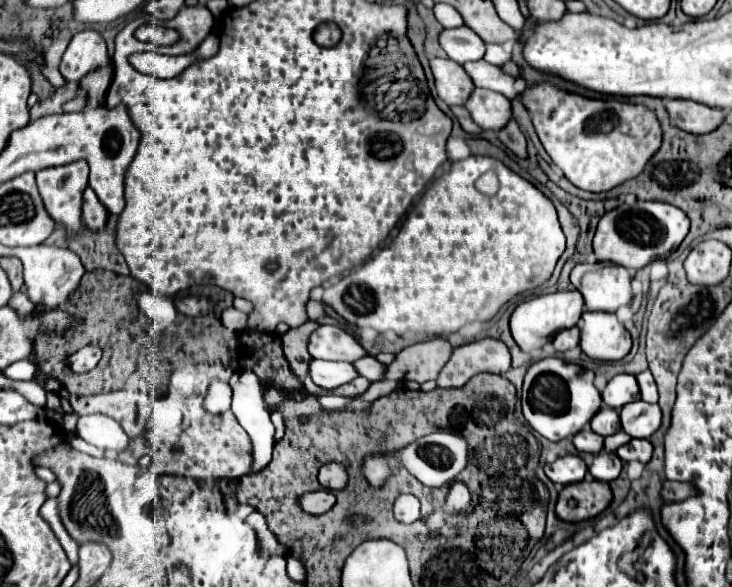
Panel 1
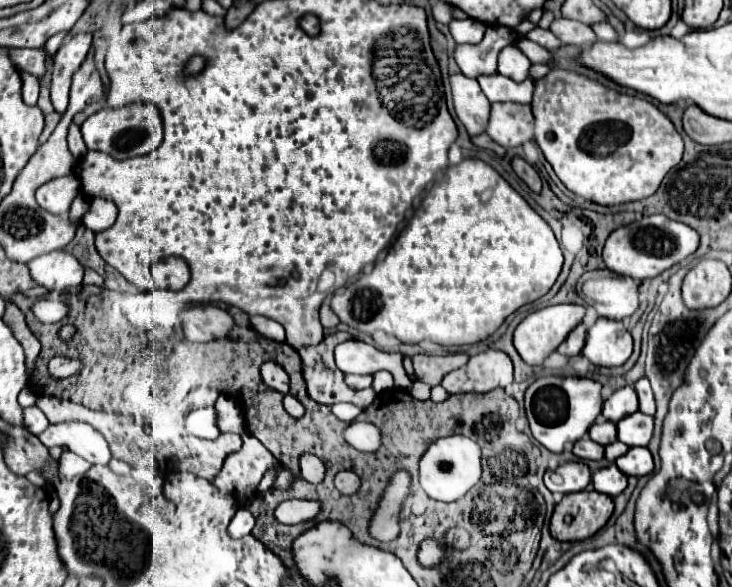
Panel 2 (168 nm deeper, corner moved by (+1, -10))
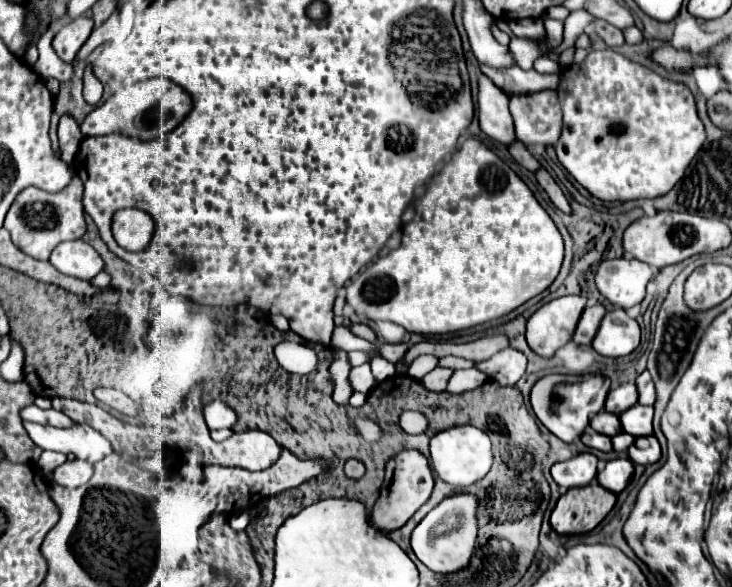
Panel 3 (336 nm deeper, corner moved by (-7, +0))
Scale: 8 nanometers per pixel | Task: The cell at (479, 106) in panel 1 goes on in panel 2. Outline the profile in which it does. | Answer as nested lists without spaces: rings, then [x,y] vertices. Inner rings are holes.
[[[492,104],[486,132],[496,144],[504,148],[522,146],[524,142],[534,140],[534,114],[530,104]]]

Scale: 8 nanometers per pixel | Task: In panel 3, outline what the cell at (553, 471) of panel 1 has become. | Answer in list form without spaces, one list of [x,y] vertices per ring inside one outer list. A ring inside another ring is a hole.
[[[578,454],[566,462],[558,462],[552,466],[552,478],[558,486],[574,488],[574,486],[586,486],[596,478],[596,462],[598,458],[594,454]]]

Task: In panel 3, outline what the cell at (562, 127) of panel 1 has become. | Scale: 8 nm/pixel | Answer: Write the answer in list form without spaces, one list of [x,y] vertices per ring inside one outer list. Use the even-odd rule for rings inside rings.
[[[592,50],[582,64],[570,64],[570,66],[562,68],[560,84],[558,84],[556,92],[558,92],[558,102],[562,104],[562,122],[564,122],[562,134],[560,134],[560,138],[554,146],[556,154],[558,154],[558,160],[592,196],[596,196],[600,200],[626,202],[626,200],[636,200],[636,198],[656,198],[656,196],[662,196],[662,194],[670,192],[674,188],[674,184],[684,176],[684,170],[688,168],[688,164],[692,162],[692,158],[696,156],[696,152],[700,150],[700,146],[706,138],[704,126],[702,126],[702,122],[696,114],[694,96],[684,84],[676,84],[672,80],[666,80],[660,74],[656,74],[654,70],[650,70],[646,66],[640,66],[636,62],[630,62],[622,54],[616,54],[614,50]]]

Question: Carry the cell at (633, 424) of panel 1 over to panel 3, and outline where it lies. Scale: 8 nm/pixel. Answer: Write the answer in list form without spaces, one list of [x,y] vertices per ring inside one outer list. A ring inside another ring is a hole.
[[[636,404],[636,406],[632,406],[620,414],[622,430],[636,436],[636,438],[638,436],[650,436],[652,434],[652,416],[654,416],[652,406]]]

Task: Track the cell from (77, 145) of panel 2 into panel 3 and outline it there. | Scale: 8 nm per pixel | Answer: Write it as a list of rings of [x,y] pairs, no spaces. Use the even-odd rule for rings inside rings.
[[[52,18],[48,28],[42,32],[40,40],[38,40],[38,50],[40,50],[40,58],[34,64],[34,72],[38,72],[42,78],[56,78],[60,82],[70,82],[74,78],[74,66],[66,64],[62,60],[58,60],[58,56],[54,54],[52,48],[52,38],[56,34],[56,20]]]

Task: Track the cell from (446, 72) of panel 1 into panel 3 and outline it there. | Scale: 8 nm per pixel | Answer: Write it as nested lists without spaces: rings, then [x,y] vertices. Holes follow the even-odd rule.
[[[484,74],[478,76],[478,120],[480,120],[480,130],[492,140],[498,140],[506,146],[514,140],[514,124],[508,112],[508,96],[500,88],[494,88],[494,82]]]

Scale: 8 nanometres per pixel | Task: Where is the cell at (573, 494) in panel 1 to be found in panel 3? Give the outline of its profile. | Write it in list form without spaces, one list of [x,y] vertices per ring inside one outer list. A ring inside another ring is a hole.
[[[592,482],[582,488],[572,488],[560,496],[550,524],[558,534],[582,534],[594,530],[614,508],[616,494]]]

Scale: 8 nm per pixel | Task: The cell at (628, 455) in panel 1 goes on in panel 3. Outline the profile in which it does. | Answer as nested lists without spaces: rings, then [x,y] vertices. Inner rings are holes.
[[[654,436],[636,438],[636,442],[628,448],[628,456],[634,464],[654,464],[660,460],[660,444]]]

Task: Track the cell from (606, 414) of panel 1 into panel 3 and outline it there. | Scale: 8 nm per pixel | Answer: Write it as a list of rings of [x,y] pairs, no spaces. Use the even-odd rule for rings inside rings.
[[[606,410],[598,412],[598,414],[590,420],[590,426],[592,426],[596,432],[606,434],[606,436],[614,436],[614,434],[618,434],[618,432],[622,430],[620,418],[618,418],[616,414],[612,414],[612,412],[606,412]]]

